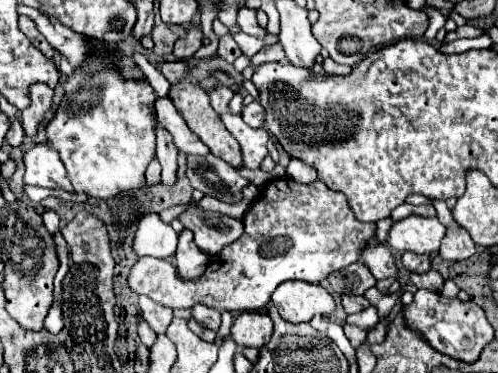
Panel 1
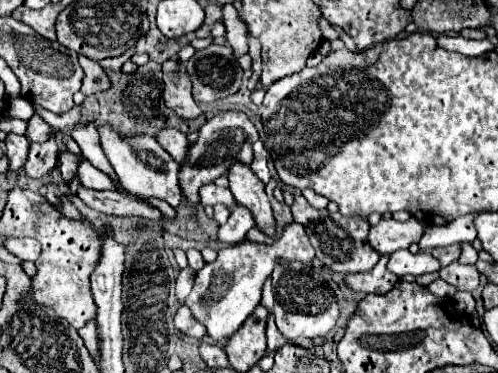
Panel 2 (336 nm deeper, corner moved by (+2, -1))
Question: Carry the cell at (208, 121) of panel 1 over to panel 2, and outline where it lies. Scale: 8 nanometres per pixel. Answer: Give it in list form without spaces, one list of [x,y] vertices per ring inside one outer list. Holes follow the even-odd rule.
[[[233,166],[229,170],[229,188],[239,204],[243,204],[255,218],[255,226],[267,234],[275,234],[275,218],[265,194],[263,182],[253,174],[249,166]]]

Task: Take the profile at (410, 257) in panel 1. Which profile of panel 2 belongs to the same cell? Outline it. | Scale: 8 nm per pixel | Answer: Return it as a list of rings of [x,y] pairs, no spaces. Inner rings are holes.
[[[451,244],[451,246],[433,248],[431,254],[433,254],[443,266],[449,266],[449,264],[453,264],[453,262],[459,260],[459,256],[461,256],[461,244]]]

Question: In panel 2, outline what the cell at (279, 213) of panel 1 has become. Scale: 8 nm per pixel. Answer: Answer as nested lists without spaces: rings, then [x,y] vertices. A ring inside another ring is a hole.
[[[289,224],[279,240],[273,244],[253,244],[249,240],[243,240],[237,246],[219,250],[219,256],[215,262],[205,264],[195,274],[195,284],[191,294],[187,296],[185,304],[189,306],[191,314],[205,326],[207,334],[213,338],[213,342],[221,342],[231,338],[241,324],[251,316],[251,312],[261,302],[261,288],[263,282],[271,276],[275,268],[275,258],[281,258],[283,262],[305,262],[309,264],[315,258],[315,250],[309,244],[309,238],[305,234],[305,228],[299,224]]]

